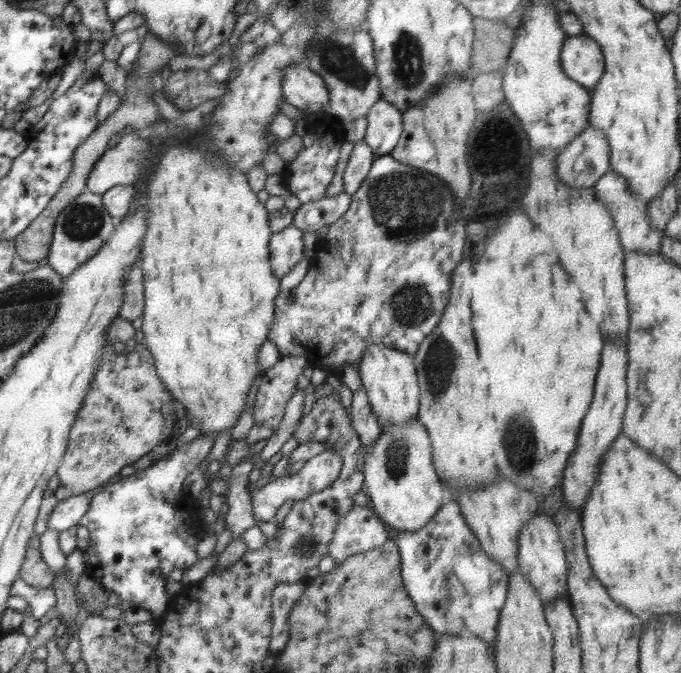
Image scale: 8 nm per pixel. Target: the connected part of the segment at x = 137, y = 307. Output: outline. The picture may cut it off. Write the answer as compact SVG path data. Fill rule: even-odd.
M134 263L132 269L126 275L126 287L124 287L124 299L120 307L120 318L133 321L142 316L145 296L143 288L143 272L141 265Z

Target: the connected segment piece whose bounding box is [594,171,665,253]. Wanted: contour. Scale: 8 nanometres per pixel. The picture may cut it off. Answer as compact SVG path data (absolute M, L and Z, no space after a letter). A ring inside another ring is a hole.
M608 171L604 176L600 177L594 185L596 191L596 199L606 205L606 209L610 213L610 217L614 221L614 225L618 229L620 235L620 244L622 250L626 251L642 251L642 253L660 252L662 239L665 234L662 230L652 227L646 203L640 203L628 188L628 183L622 175L614 171Z

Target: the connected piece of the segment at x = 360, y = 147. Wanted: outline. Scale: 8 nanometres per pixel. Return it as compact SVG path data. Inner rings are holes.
M364 139L354 143L343 175L343 190L346 193L353 195L360 188L364 177L372 166L375 155Z

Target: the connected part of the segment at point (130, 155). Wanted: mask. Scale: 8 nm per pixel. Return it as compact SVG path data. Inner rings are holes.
M124 134L113 148L106 148L88 176L86 188L104 194L116 185L133 185L142 177L141 167L150 160L150 143L137 134Z

